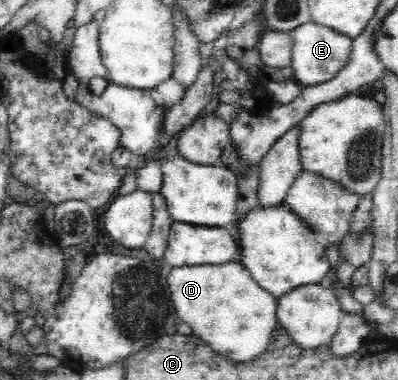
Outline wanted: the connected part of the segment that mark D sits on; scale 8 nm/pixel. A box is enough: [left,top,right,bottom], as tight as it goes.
[165,260,276,363]

